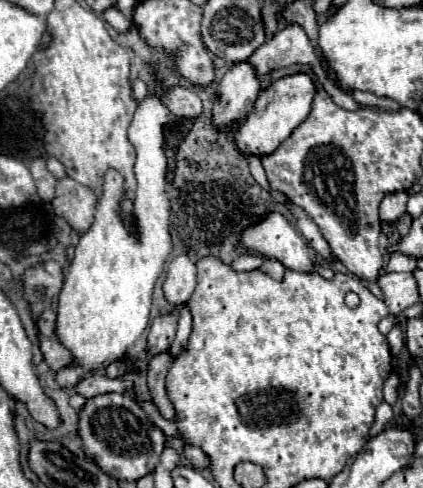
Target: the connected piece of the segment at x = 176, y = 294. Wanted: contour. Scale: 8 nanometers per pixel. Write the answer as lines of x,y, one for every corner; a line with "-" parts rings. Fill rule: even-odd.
180,254
170,262
168,276
164,282
164,296
172,306
186,304
196,288
196,264
186,256

